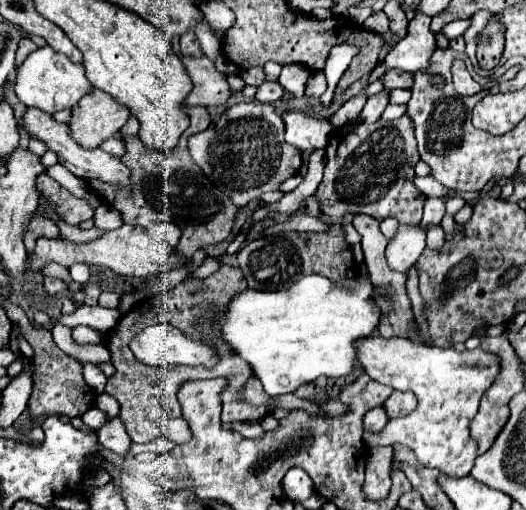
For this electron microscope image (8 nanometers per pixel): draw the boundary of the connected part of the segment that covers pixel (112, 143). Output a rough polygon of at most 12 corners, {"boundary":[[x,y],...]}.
{"boundary":[[119,137],[101,143],[101,149],[123,157],[125,143]]}

